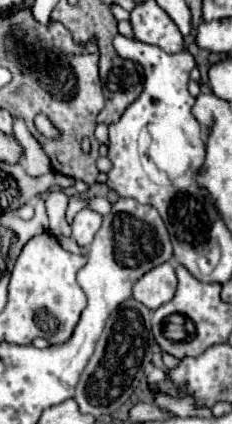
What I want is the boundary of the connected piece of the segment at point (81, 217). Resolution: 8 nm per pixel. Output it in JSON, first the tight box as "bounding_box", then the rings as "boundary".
{"bounding_box":[73,207,101,245],"boundary":[[[85,207],[81,209],[77,215],[75,215],[75,221],[73,221],[73,239],[79,243],[79,245],[89,245],[95,237],[95,233],[99,231],[101,227],[101,215],[95,213],[93,209]]]}

